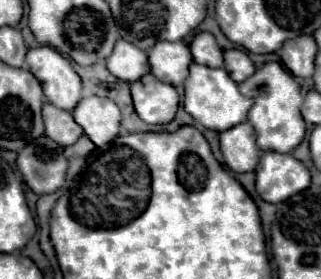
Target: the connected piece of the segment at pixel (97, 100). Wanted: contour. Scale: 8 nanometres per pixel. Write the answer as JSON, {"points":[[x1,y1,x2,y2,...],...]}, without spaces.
{"points":[[84,97,74,107,72,117,96,147,110,145,120,129,120,109,108,97]]}

